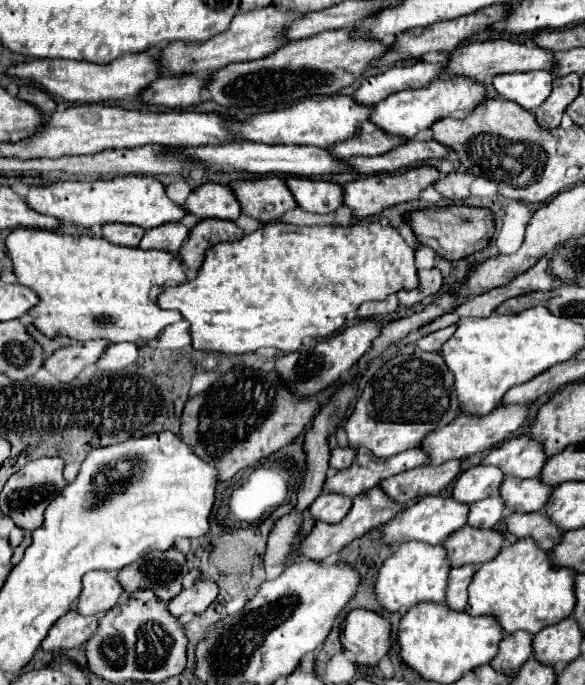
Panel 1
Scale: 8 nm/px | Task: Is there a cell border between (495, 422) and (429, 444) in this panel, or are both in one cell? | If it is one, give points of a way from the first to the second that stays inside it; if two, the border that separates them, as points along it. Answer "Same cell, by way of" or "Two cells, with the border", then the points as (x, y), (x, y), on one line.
Same cell, by way of (467, 441)

